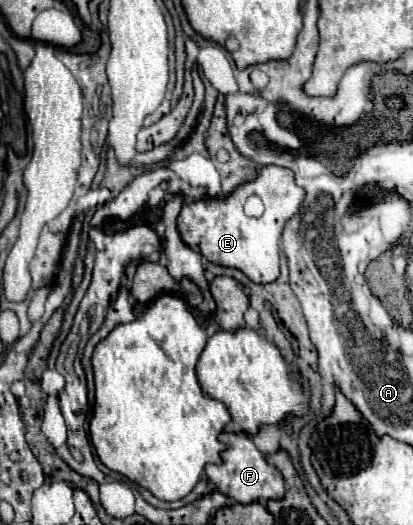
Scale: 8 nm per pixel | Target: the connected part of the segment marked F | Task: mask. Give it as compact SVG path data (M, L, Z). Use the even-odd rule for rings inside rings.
M223 431L219 435L219 440L226 445L226 450L222 452L222 464L206 466L206 476L224 496L228 496L240 504L280 500L284 496L282 474L266 462L264 454L256 448L256 444L252 442L250 436Z

